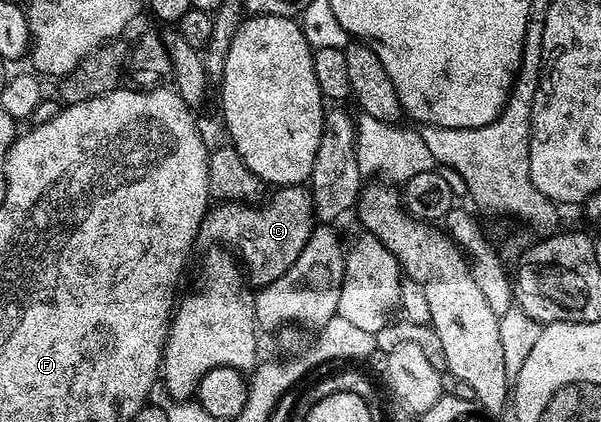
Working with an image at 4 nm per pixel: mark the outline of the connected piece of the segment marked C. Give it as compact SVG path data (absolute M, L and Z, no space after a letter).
M305 185L274 188L260 203L217 203L205 214L200 240L235 251L250 286L270 285L299 259L315 228L313 194Z

